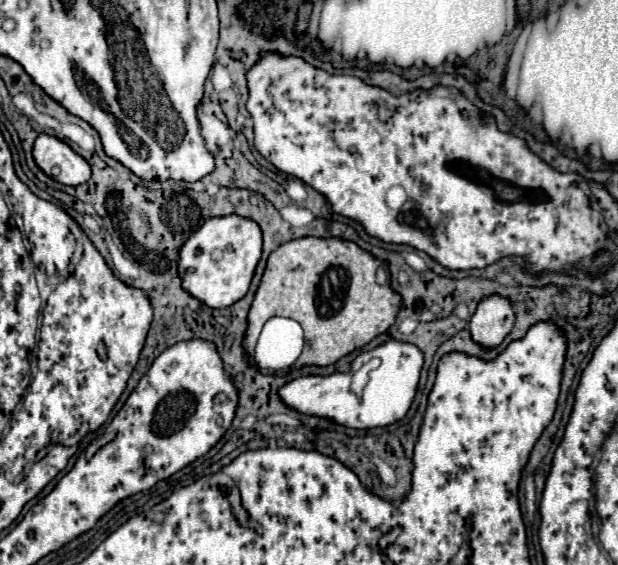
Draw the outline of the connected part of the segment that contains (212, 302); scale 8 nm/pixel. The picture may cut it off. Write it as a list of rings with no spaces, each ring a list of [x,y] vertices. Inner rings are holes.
[[[236,215],[208,219],[178,251],[182,289],[210,309],[230,307],[246,295],[260,255],[262,233],[254,221]]]

